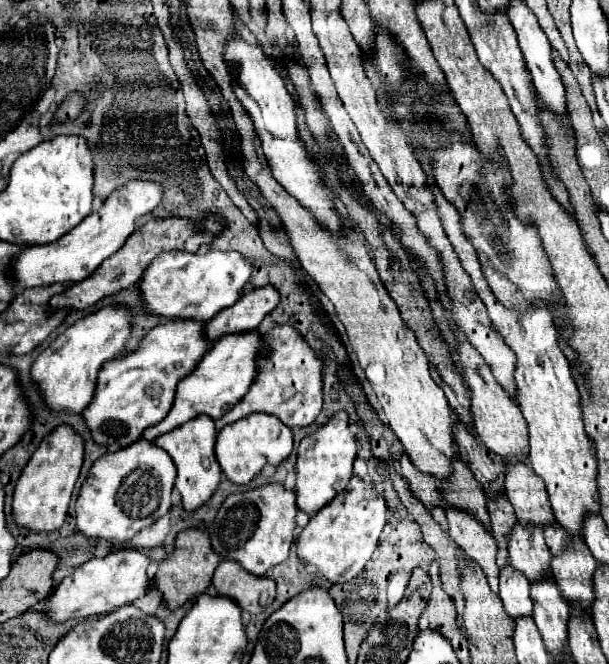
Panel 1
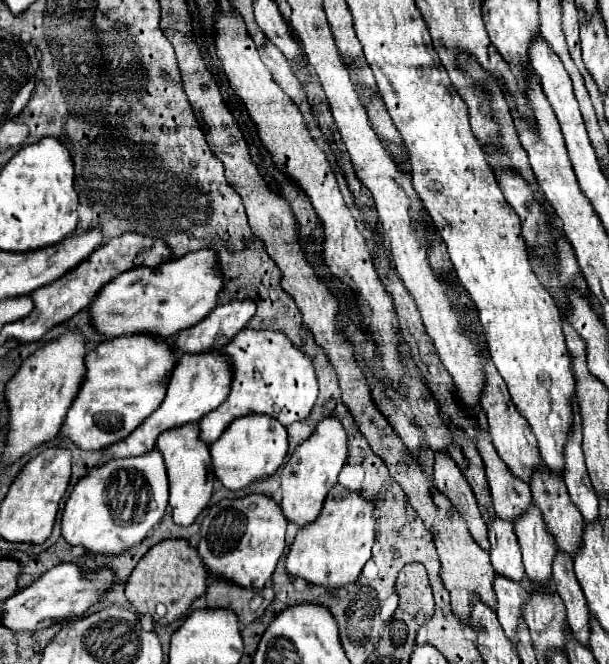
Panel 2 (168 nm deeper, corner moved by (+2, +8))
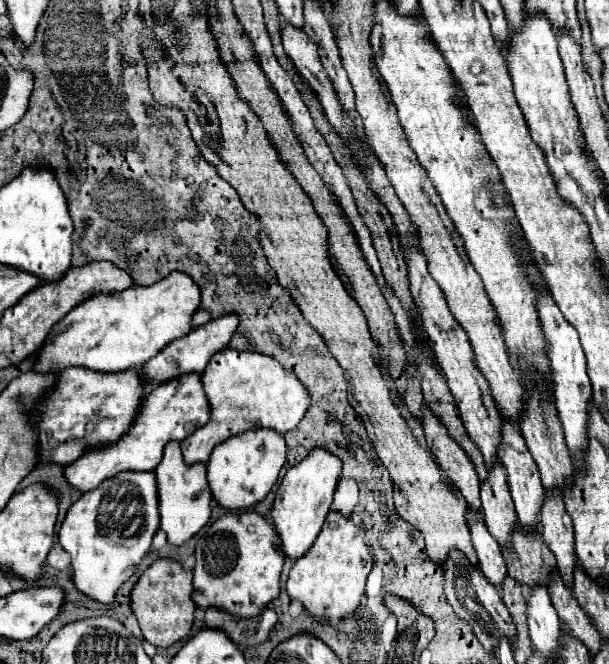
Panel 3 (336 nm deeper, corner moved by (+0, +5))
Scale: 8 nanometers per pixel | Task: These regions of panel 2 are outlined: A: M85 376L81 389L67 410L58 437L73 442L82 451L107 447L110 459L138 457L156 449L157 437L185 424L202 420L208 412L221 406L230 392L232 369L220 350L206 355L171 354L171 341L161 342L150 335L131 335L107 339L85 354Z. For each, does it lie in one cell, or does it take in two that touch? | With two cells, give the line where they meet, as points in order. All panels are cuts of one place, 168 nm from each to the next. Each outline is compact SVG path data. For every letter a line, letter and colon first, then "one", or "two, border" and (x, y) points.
A: two, border (177, 356), (168, 377), (164, 397), (159, 405), (127, 437), (123, 437), (107, 447)

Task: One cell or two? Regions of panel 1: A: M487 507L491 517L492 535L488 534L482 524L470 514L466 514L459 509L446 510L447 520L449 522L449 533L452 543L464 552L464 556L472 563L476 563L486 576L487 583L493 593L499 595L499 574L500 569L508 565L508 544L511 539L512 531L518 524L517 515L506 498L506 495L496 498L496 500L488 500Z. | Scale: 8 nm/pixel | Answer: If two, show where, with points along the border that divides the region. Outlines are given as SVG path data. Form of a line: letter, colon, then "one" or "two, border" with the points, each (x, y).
A: two, border (492, 534), (497, 546), (495, 561), (499, 569)

